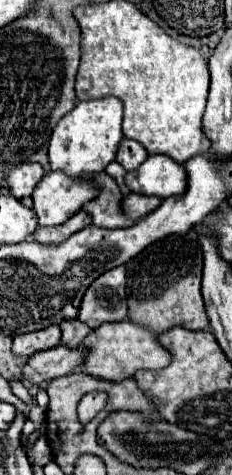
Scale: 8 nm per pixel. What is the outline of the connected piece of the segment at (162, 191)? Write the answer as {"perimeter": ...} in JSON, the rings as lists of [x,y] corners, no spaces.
{"perimeter":[[[148,156],[146,162],[128,172],[124,180],[132,192],[158,198],[168,198],[186,190],[186,172],[182,164],[168,156]]]}

